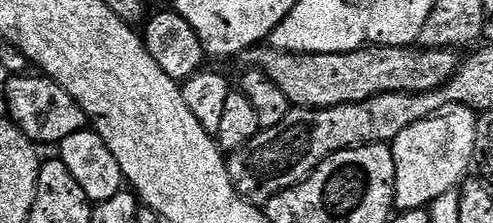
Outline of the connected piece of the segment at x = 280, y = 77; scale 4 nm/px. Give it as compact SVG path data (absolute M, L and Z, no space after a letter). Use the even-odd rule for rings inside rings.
M257 45L243 52L249 68L266 73L296 109L330 109L354 105L382 93L426 93L442 87L456 72L462 59L451 47L382 47L369 45L346 53L296 55L270 45Z

